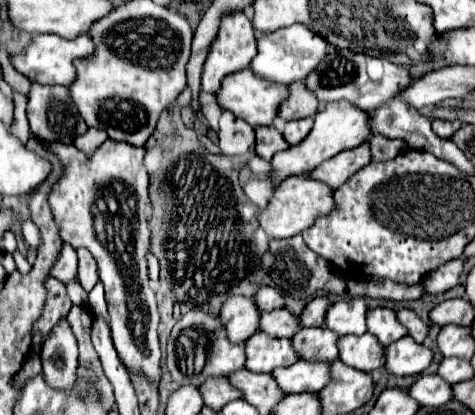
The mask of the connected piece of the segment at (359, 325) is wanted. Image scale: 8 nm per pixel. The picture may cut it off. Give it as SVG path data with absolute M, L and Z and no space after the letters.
M363 297L343 299L327 311L325 327L339 335L363 335L367 331L367 303Z

